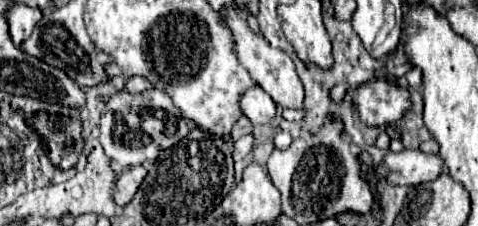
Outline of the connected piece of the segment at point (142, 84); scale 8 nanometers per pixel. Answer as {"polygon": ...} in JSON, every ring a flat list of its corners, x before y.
{"polygon":[[131,77,123,85,123,91,127,91,127,93,143,93,145,89,151,89,151,87,153,85,147,85,147,81,143,81,143,77]]}

